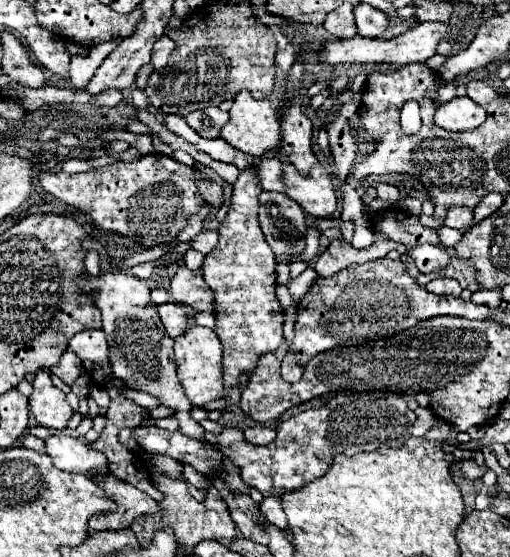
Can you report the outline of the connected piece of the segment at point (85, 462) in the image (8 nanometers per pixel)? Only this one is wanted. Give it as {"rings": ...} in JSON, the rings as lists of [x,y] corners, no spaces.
{"rings":[[[52,434],[44,440],[46,454],[52,458],[52,464],[66,472],[82,472],[82,474],[94,474],[94,472],[106,472],[108,464],[104,454],[98,450],[92,450],[90,444],[64,436],[64,434]]]}

